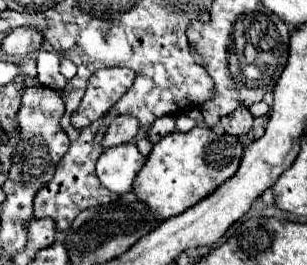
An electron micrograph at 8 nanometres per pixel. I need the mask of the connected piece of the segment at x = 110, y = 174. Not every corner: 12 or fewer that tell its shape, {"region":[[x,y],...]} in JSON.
{"region":[[134,142],[102,152],[96,174],[110,192],[132,192],[144,164]]}

